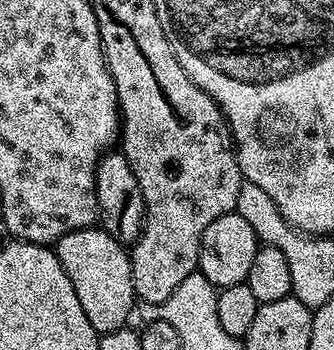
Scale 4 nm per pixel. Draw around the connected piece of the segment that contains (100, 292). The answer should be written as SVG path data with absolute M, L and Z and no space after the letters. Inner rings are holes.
M93 225L66 233L54 244L54 250L62 269L66 269L66 277L70 277L70 285L74 285L74 293L78 293L86 321L90 321L98 333L117 331L125 326L138 303L132 280L132 260L125 244L114 241L110 233Z

